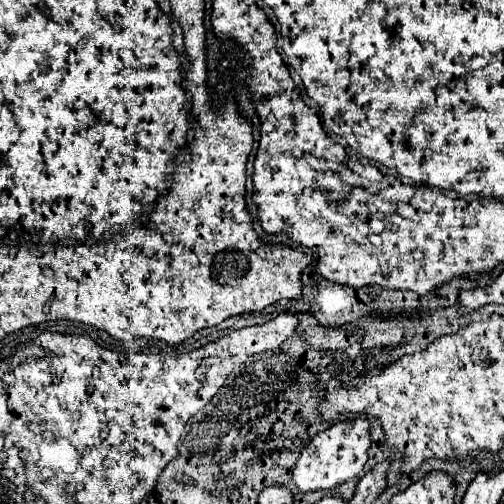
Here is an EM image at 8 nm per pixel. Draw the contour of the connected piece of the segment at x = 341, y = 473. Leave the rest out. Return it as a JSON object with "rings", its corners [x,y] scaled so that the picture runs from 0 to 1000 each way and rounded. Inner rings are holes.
{"rings":[[[694,829],[659,841],[655,849],[631,857],[611,885],[595,897],[595,909],[583,925],[579,948],[595,976],[627,976],[627,972],[659,972],[671,960],[714,944],[726,913],[730,889],[738,881],[734,837],[726,829]]]}

